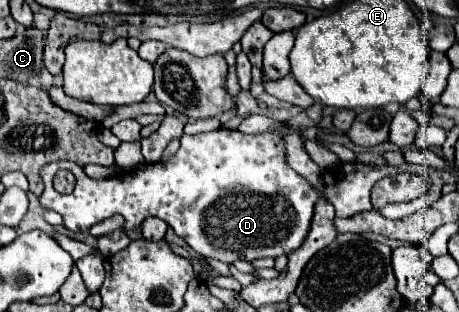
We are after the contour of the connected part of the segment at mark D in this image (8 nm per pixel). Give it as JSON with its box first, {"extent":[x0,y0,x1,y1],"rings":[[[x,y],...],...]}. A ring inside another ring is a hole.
{"extent":[39,128,437,264],"rings":[[[227,128],[195,136],[183,134],[181,148],[171,160],[145,164],[127,174],[121,170],[109,180],[93,180],[73,162],[53,162],[41,170],[45,190],[39,200],[45,208],[59,212],[63,224],[75,232],[89,230],[93,224],[113,214],[125,218],[123,230],[139,226],[147,216],[157,216],[165,220],[199,256],[231,264],[235,260],[251,262],[265,256],[277,258],[297,250],[309,234],[319,198],[325,198],[335,206],[337,218],[351,218],[373,208],[371,188],[377,180],[405,170],[429,170],[423,172],[423,176],[437,174],[433,168],[419,168],[409,162],[401,166],[339,162],[323,170],[323,188],[317,190],[307,178],[301,178],[285,164],[283,146],[278,142],[283,141],[285,135],[283,132],[264,132],[249,136]],[[59,170],[73,172],[77,184],[71,194],[59,194],[53,188],[53,178]]]}

